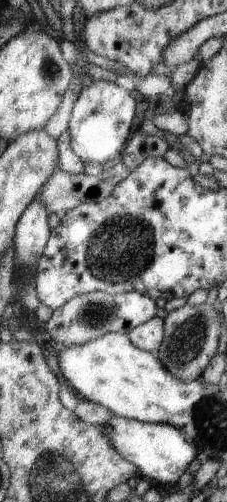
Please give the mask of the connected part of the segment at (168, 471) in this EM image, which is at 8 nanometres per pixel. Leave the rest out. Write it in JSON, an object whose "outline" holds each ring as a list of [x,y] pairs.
{"outline":[[[112,417],[108,424],[104,424],[104,434],[108,436],[110,444],[118,450],[118,454],[124,460],[135,464],[139,470],[139,478],[151,482],[153,485],[163,482],[164,484],[176,484],[178,478],[188,471],[199,453],[197,446],[192,444],[186,434],[175,425],[164,423],[144,423],[136,419],[126,417]]]}

